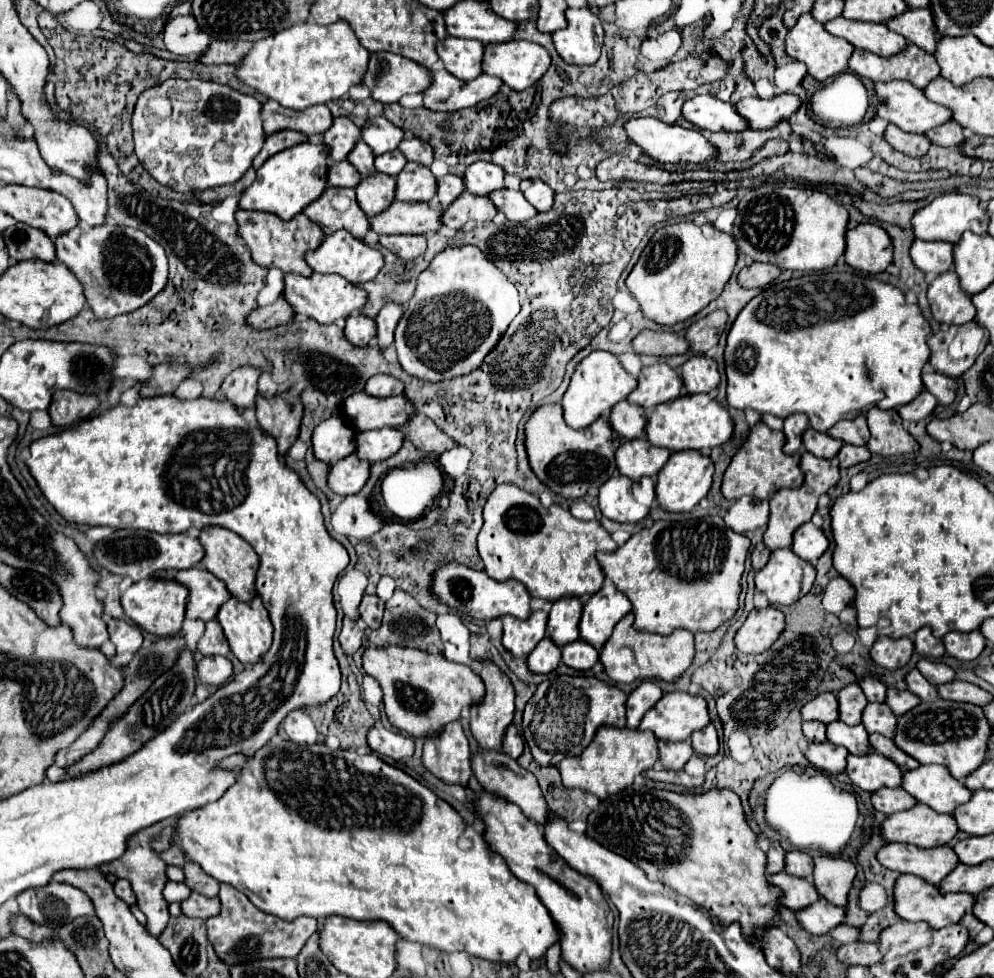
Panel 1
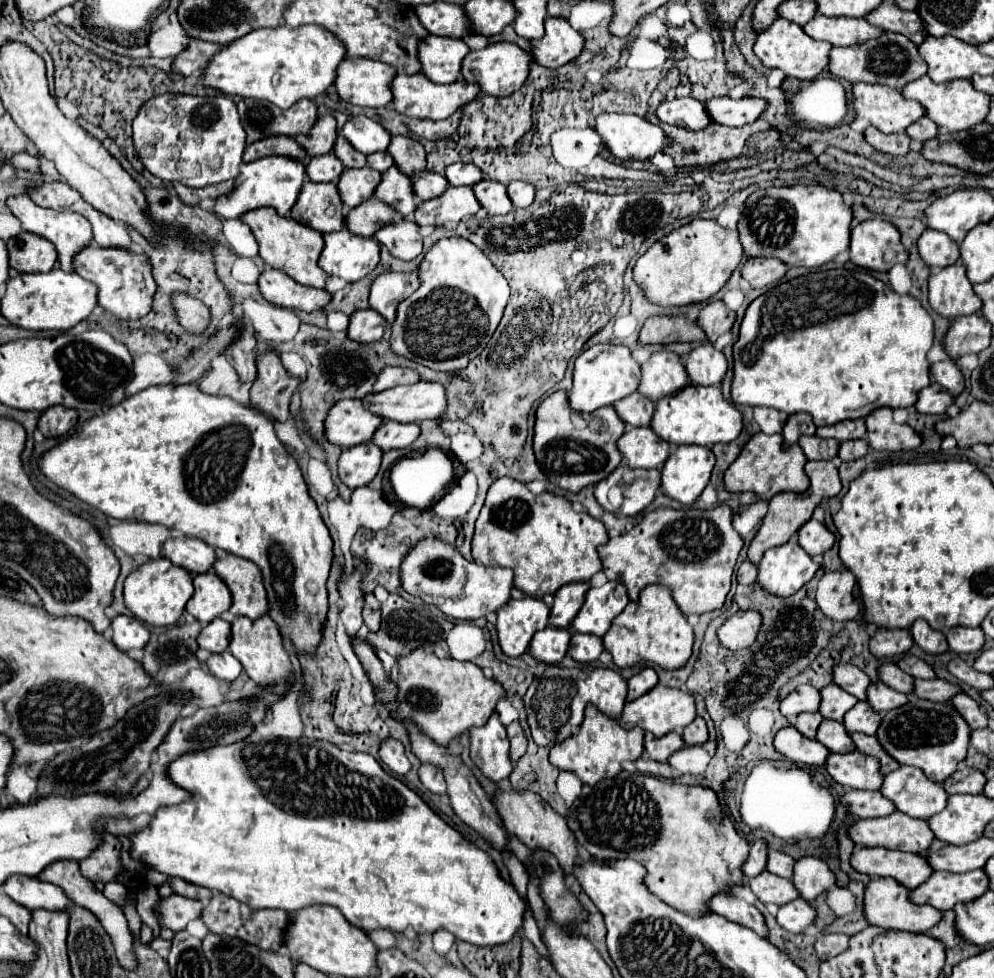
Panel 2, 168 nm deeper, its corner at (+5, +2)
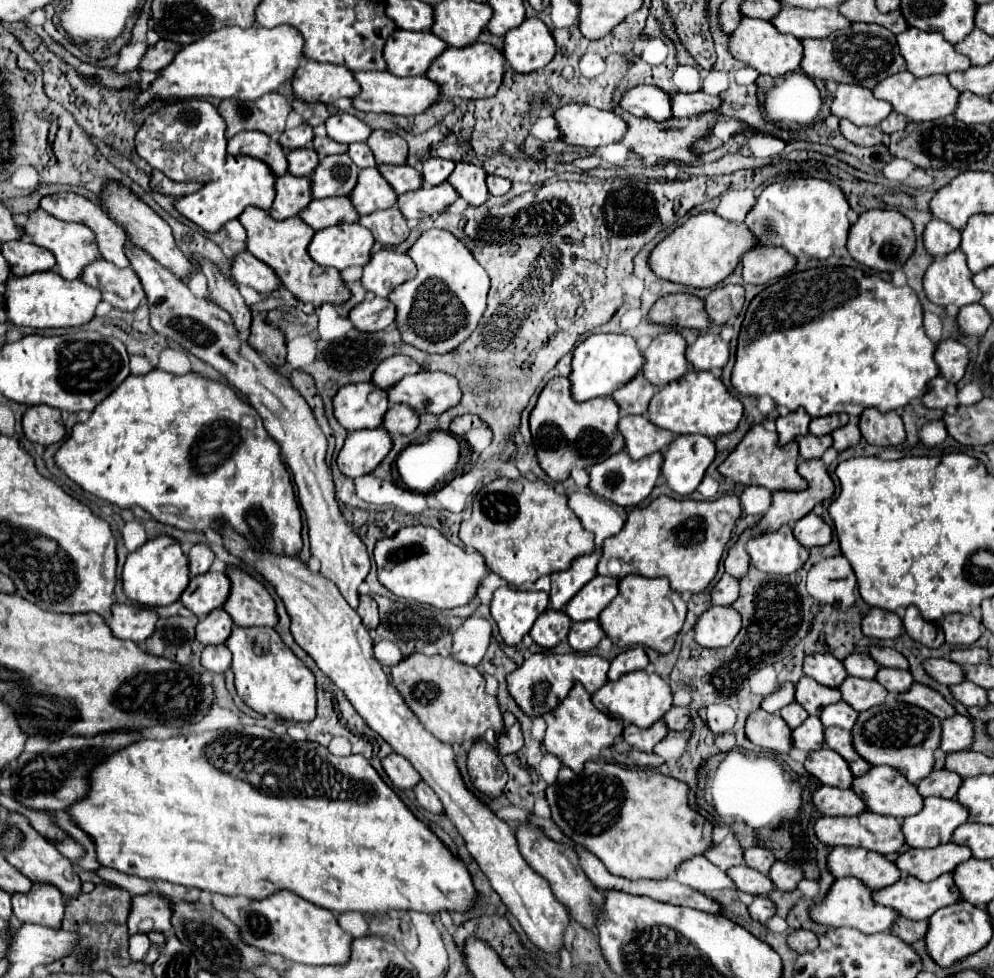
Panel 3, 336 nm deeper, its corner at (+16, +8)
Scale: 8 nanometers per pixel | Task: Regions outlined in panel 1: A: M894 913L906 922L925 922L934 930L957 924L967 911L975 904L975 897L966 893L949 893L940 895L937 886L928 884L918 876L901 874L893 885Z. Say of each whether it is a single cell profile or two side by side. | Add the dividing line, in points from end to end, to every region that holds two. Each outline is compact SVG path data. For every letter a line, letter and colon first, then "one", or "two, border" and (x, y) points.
A: one

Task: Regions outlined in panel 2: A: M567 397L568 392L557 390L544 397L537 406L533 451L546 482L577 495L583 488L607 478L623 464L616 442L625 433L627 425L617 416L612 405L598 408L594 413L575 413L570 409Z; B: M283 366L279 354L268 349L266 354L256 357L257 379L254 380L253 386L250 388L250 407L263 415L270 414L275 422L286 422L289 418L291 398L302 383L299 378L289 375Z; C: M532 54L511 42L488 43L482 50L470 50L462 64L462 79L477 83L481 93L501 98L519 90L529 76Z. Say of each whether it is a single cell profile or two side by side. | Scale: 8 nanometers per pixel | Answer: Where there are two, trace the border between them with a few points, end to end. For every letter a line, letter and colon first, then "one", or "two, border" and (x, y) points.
A: one
B: one
C: one

